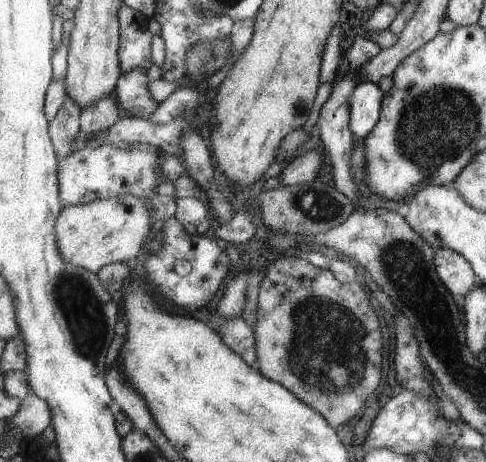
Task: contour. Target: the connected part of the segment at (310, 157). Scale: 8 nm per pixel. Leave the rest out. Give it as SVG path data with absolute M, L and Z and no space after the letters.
M315 149L308 150L301 156L295 157L282 168L280 173L280 185L296 185L316 180L322 163L322 157Z

